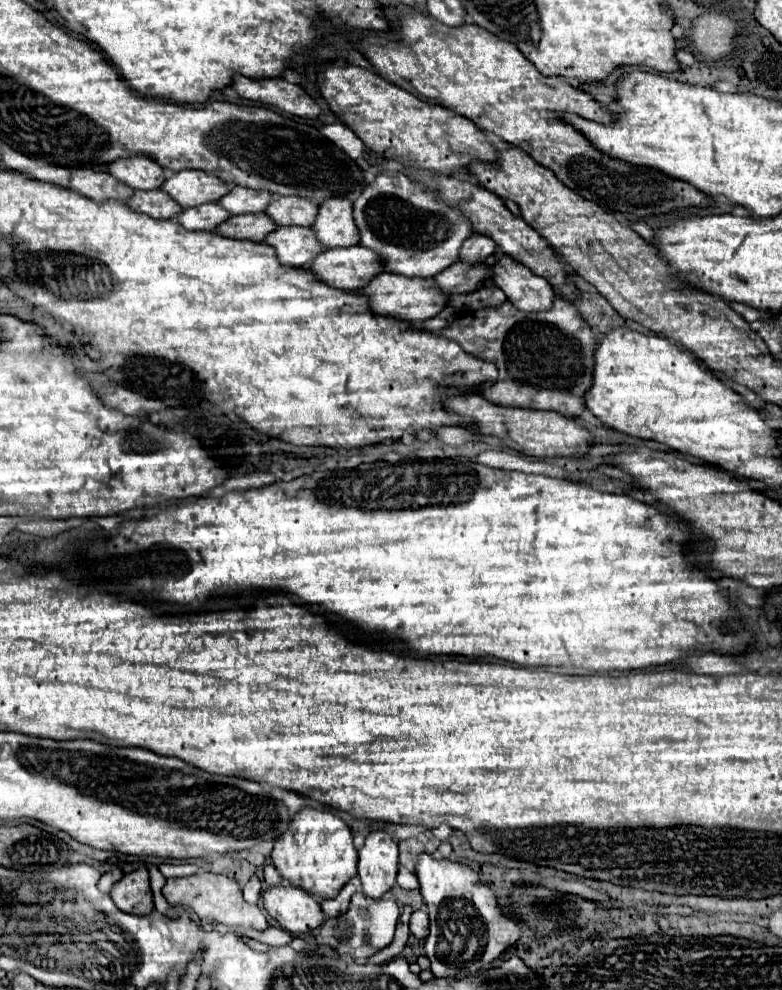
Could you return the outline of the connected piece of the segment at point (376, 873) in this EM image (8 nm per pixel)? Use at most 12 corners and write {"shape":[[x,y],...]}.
{"shape":[[374,830],[358,852],[358,876],[368,898],[396,884],[398,844]]}

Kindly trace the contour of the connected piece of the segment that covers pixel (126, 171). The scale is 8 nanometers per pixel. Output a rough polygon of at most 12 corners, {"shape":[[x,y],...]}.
{"shape":[[146,156],[108,164],[134,190],[158,190],[168,178]]}

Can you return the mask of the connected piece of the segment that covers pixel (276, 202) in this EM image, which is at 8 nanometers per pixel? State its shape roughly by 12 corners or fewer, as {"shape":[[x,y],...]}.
{"shape":[[274,196],[266,214],[278,226],[312,226],[318,204]]}

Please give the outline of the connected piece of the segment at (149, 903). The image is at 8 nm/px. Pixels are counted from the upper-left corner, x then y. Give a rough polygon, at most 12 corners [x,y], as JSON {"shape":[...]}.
{"shape":[[148,870],[124,874],[110,898],[128,914],[150,914],[154,900]]}

